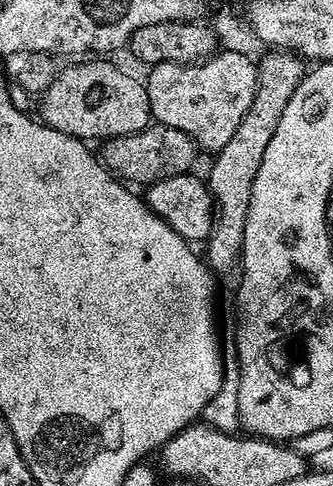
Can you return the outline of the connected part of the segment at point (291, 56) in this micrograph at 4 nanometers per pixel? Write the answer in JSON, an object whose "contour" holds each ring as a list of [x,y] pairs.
{"contour":[[[270,49],[259,58],[257,67],[257,87],[255,100],[251,100],[251,108],[247,116],[243,116],[235,136],[227,140],[222,150],[216,151],[213,167],[207,173],[207,185],[213,193],[215,217],[213,230],[203,246],[203,257],[214,272],[229,270],[238,265],[243,244],[243,232],[247,224],[247,212],[251,204],[251,184],[255,184],[255,176],[259,173],[259,164],[263,164],[263,152],[271,136],[275,136],[275,128],[279,128],[279,120],[287,109],[287,100],[299,88],[302,78],[307,73],[307,66],[298,55],[291,50]]]}

